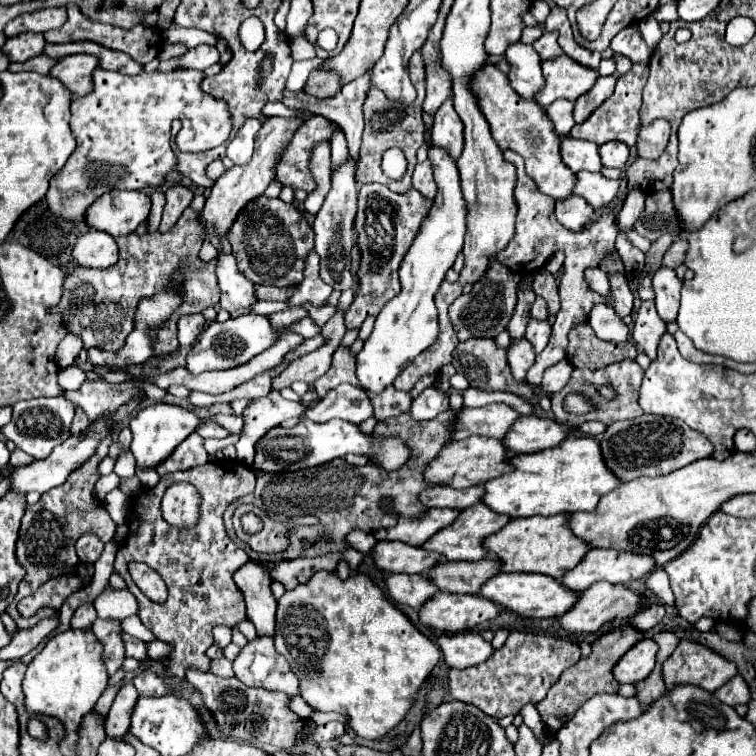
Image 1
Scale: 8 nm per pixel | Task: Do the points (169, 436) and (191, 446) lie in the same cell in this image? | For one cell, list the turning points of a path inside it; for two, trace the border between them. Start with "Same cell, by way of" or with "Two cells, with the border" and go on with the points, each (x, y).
Two cells, with the border (155, 468), (162, 461), (165, 461), (166, 457), (169, 457), (188, 435), (195, 432)

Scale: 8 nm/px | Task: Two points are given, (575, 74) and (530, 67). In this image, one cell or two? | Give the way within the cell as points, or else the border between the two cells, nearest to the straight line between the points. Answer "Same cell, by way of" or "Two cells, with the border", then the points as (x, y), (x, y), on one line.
Two cells, with the border (533, 100), (535, 92), (538, 92), (541, 88), (543, 88), (543, 84), (545, 83), (543, 71), (541, 68), (541, 61)

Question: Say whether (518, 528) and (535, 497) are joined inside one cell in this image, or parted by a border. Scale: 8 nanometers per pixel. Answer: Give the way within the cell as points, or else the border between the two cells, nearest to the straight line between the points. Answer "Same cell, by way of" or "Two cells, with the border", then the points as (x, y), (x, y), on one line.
Two cells, with the border (511, 520), (519, 518), (530, 518), (533, 516), (544, 516), (549, 518), (559, 514), (568, 515)

